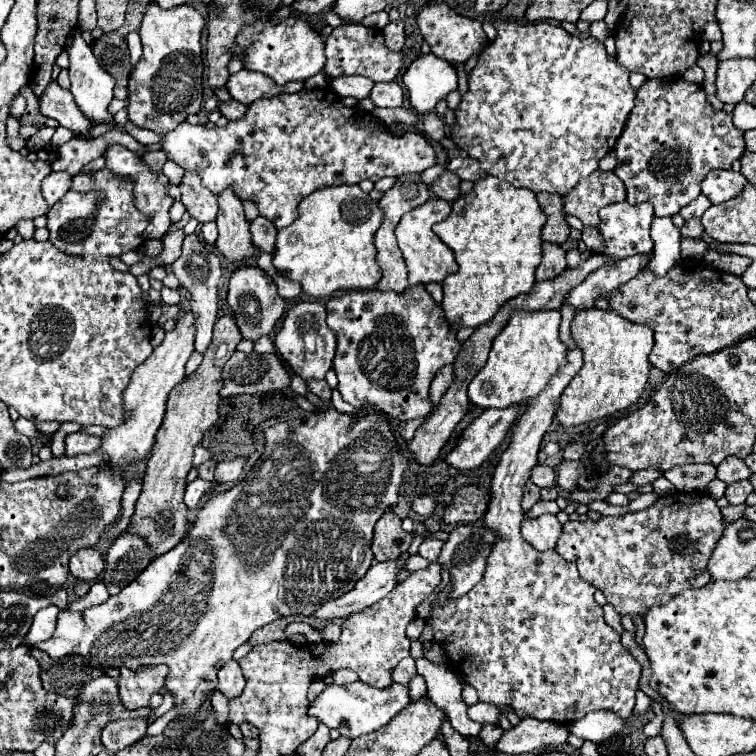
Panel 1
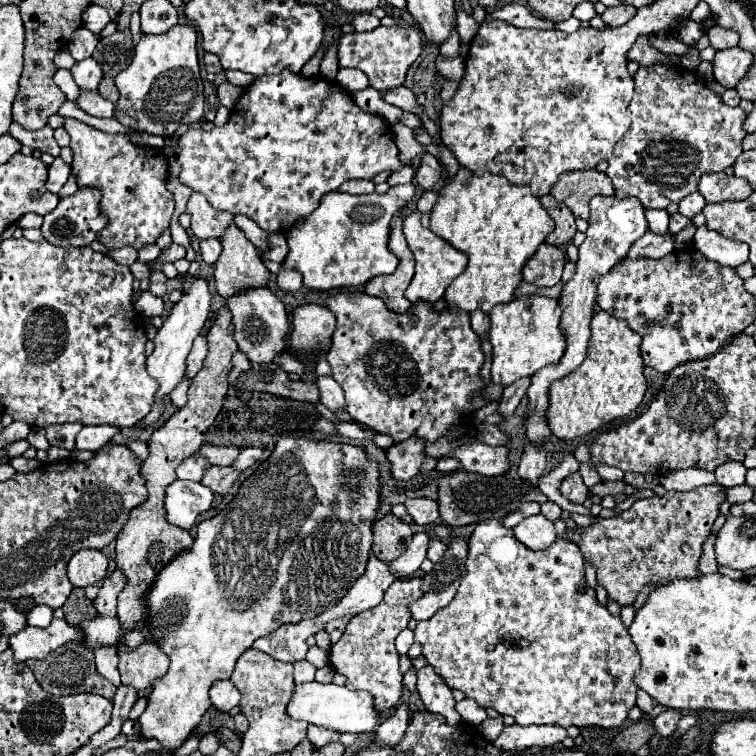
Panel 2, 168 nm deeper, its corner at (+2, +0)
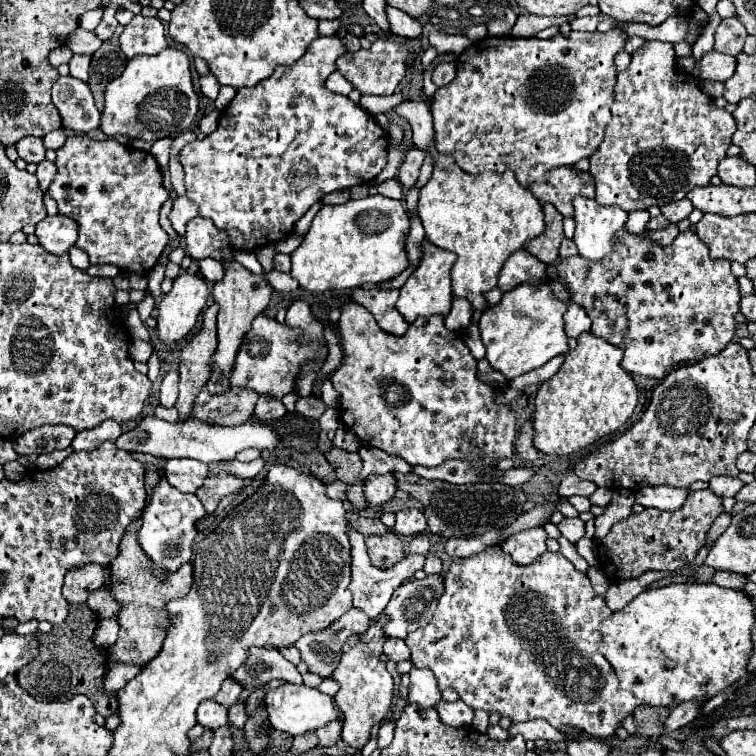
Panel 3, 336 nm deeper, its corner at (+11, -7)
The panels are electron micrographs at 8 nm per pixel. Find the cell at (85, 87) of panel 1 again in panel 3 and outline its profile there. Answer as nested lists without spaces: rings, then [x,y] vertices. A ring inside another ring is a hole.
[[[73,55],[73,59],[69,61],[69,69],[71,69],[69,75],[87,83],[87,79],[89,79],[89,61],[91,61],[91,55]]]

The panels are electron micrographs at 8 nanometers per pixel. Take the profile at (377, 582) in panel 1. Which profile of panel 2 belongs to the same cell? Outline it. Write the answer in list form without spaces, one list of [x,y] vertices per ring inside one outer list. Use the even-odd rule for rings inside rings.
[[[426,532],[414,534],[414,540],[410,542],[408,550],[406,550],[398,560],[390,562],[392,572],[398,574],[398,576],[402,576],[402,578],[404,578],[404,576],[412,576],[412,574],[420,568],[422,560],[426,558],[428,542],[430,542],[430,536],[428,536]]]

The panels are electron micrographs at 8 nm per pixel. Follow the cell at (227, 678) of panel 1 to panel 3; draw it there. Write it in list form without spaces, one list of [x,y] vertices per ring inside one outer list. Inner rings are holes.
[[[207,699],[197,709],[197,721],[203,727],[215,731],[215,729],[219,729],[227,723],[227,709],[221,703],[217,703],[213,699]]]

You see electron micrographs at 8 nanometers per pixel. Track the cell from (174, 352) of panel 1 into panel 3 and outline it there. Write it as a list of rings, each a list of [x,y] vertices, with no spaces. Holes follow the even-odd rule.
[[[179,275],[173,289],[159,303],[157,337],[163,345],[175,345],[185,339],[205,307],[209,287],[199,275]]]

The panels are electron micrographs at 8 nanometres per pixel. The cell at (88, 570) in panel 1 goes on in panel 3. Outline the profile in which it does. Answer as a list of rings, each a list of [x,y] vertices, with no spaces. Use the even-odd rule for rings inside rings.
[[[97,563],[81,565],[65,575],[65,585],[63,585],[63,597],[69,603],[85,603],[91,591],[103,587],[105,583],[105,569]]]

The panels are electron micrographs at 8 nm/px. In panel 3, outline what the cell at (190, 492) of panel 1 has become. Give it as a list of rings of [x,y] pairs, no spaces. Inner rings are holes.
[[[165,479],[159,481],[155,487],[151,505],[145,509],[143,515],[143,527],[139,531],[139,543],[143,551],[153,559],[155,573],[163,577],[163,571],[177,569],[177,565],[191,561],[193,557],[193,539],[197,535],[197,521],[205,515],[203,503],[199,503],[197,495],[193,493],[181,493],[175,487],[171,487]]]

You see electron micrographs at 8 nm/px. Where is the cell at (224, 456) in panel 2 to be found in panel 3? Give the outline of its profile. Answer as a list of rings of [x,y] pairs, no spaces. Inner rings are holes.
[[[233,459],[233,461],[223,461],[223,467],[225,467],[225,471],[229,471],[229,473],[237,475],[239,479],[247,481],[263,469],[263,463],[265,463],[263,459],[257,459],[257,461],[251,461],[251,463],[241,463],[241,461]]]

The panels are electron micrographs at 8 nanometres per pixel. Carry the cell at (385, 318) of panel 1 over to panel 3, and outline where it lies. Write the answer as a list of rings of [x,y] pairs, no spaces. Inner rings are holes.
[[[355,301],[339,307],[341,319],[335,327],[343,347],[341,365],[329,375],[341,395],[341,421],[353,429],[363,445],[379,447],[411,465],[435,467],[445,459],[471,459],[477,465],[497,465],[499,457],[514,455],[516,417],[505,405],[495,403],[495,393],[477,379],[477,359],[471,355],[463,337],[445,327],[441,315],[419,317],[405,335],[385,333],[373,315]]]

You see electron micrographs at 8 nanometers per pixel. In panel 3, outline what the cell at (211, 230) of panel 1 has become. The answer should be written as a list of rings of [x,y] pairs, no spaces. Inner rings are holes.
[[[205,257],[205,259],[201,259],[201,261],[199,261],[199,271],[201,271],[201,275],[203,275],[207,281],[211,281],[211,283],[215,283],[215,281],[219,281],[219,279],[223,277],[223,265],[221,265],[219,259],[215,259],[215,257]]]

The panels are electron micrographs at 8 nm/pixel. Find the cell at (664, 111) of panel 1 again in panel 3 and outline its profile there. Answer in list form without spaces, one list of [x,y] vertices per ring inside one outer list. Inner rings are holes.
[[[647,41],[645,47],[641,47],[641,51],[633,53],[631,57],[631,65],[617,75],[617,95],[615,95],[615,101],[613,101],[613,119],[605,131],[605,139],[601,143],[601,147],[593,153],[593,157],[589,157],[591,161],[591,167],[589,167],[589,173],[591,177],[595,179],[595,187],[597,187],[597,195],[595,195],[595,201],[599,205],[617,205],[621,207],[623,211],[631,213],[631,211],[639,211],[639,209],[649,209],[651,205],[665,205],[665,203],[673,203],[673,201],[679,201],[683,197],[687,197],[687,193],[697,187],[697,185],[707,185],[711,181],[713,175],[717,175],[717,165],[727,157],[727,147],[731,145],[731,137],[735,133],[735,119],[731,113],[727,113],[725,109],[719,109],[711,97],[707,97],[705,93],[701,93],[701,89],[697,87],[697,81],[695,77],[687,75],[683,69],[677,67],[675,63],[675,45],[673,43],[663,43],[663,41]]]

